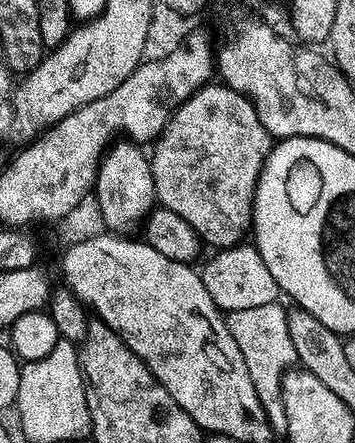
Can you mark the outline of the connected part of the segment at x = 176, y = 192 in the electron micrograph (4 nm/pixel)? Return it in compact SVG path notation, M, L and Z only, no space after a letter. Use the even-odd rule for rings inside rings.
M210 83L205 88L194 94L189 101L182 103L172 114L164 133L157 138L155 148L152 150L151 160L153 163L153 178L155 179L155 187L157 188L157 201L160 208L175 211L175 215L179 215L179 219L183 219L194 231L206 246L214 245L214 250L233 249L236 245L242 244L246 240L245 236L250 236L253 228L253 204L257 198L257 184L261 178L261 172L265 166L265 158L267 156L267 145L265 149L266 138L269 137L267 127L263 127L263 119L259 119L259 111L254 107L252 101L248 97L243 96L239 91L230 89L224 83Z

